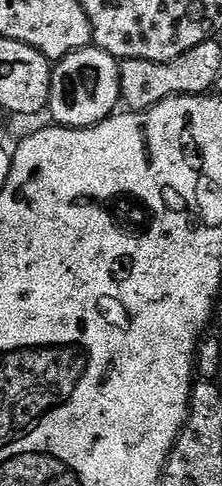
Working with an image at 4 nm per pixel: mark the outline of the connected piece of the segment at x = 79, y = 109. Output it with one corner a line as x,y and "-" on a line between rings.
96,46
80,48
64,56
52,65
51,94
48,115
53,115
52,123
62,128
90,128
109,119
118,111
121,98
121,65
114,56

